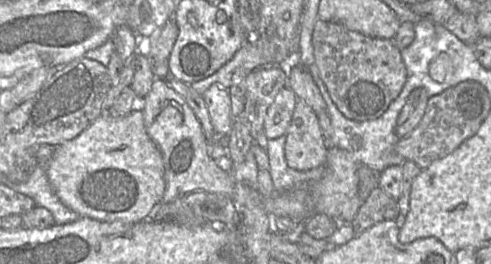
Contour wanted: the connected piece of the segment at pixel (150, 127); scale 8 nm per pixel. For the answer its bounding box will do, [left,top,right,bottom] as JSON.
[144,77,236,203]

